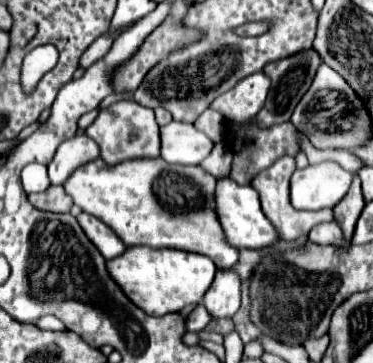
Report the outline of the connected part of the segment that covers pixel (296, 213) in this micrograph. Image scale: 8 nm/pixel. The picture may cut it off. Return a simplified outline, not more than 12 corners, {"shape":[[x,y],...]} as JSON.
{"shape":[[281,156],[251,180],[281,240],[307,234],[333,212],[301,212],[289,202],[293,156]]}

